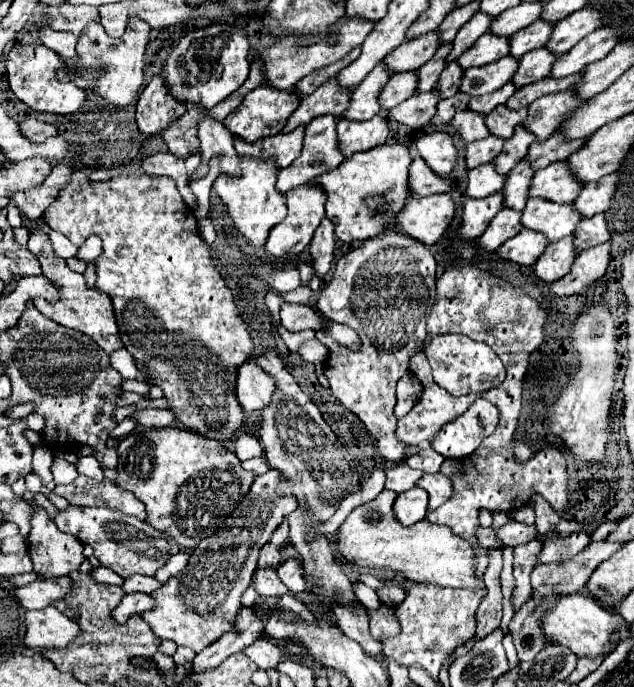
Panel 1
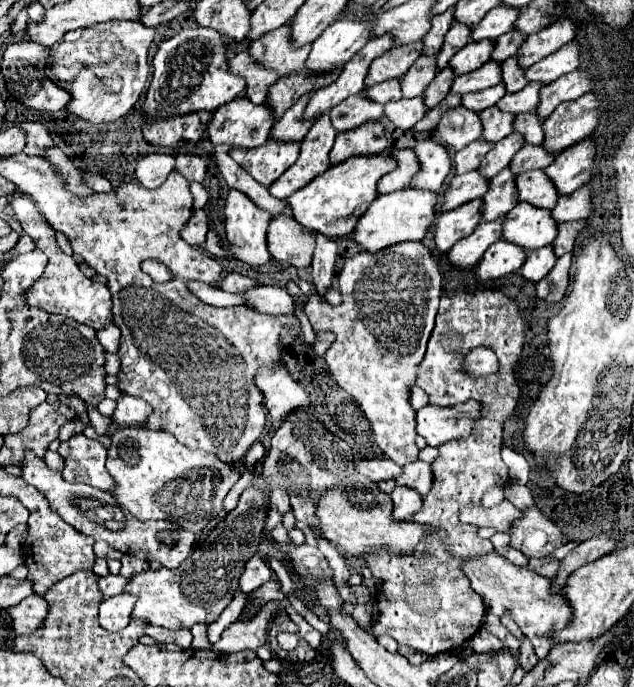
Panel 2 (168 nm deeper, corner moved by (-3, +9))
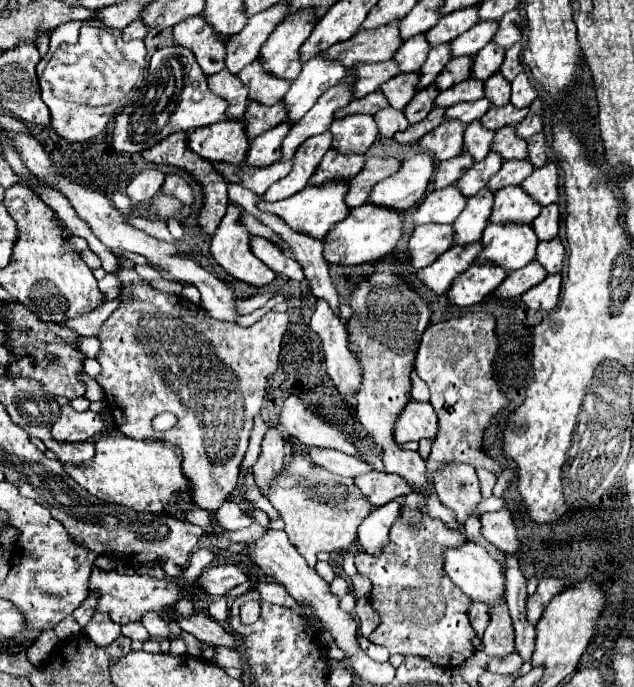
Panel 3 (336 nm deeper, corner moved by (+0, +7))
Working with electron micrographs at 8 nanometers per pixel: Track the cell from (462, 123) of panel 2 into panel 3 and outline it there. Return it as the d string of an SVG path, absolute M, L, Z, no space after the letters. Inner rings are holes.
M442 122L436 130L422 136L418 140L418 146L442 162L460 154L462 136L464 126L460 126L460 122Z

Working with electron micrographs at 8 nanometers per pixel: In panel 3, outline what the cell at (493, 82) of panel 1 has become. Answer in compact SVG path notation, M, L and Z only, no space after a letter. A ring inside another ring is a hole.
M468 78L444 92L440 92L434 100L434 106L438 108L450 108L460 102L474 102L484 98L484 82L476 82L476 78Z

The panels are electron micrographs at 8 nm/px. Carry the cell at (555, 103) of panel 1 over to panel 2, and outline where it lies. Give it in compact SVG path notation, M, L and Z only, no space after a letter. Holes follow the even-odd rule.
M537 110L531 112L523 112L515 118L515 130L523 134L527 144L543 144L543 118L539 118Z

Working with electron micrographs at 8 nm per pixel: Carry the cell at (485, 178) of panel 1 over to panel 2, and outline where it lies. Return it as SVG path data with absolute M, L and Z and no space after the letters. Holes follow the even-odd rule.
M477 170L461 174L461 176L453 176L453 180L449 182L449 190L445 192L441 210L451 210L469 200L481 198L481 196L485 196L487 188L489 188L489 180Z

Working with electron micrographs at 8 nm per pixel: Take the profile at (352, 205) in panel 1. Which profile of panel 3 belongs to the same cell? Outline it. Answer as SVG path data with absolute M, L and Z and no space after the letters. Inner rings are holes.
M306 186L304 190L300 190L298 194L294 194L288 200L280 200L280 202L274 202L274 204L268 204L266 200L260 200L256 206L262 212L278 216L292 230L322 240L324 234L328 234L330 226L334 226L334 222L340 222L342 218L346 218L346 214L350 212L348 206L344 206L344 202L342 202L346 192L348 192L348 186Z

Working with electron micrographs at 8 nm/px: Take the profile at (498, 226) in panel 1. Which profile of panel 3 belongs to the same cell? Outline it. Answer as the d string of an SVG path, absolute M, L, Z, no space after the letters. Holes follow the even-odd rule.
M474 242L474 246L452 246L436 262L418 270L416 276L424 286L440 296L448 290L452 280L472 264L476 250L480 250L480 242Z

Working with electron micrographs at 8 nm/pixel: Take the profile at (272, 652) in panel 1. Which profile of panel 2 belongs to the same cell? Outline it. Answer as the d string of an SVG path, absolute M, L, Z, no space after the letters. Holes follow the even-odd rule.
M269 602L261 608L259 614L253 616L251 622L233 622L223 634L217 644L213 644L213 650L231 654L239 650L257 650L267 644L267 628L273 620L273 616L279 612L279 602Z

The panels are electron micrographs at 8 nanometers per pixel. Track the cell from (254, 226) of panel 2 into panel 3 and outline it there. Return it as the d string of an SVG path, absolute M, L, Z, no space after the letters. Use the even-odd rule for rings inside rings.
M228 206L226 216L222 218L216 234L212 236L210 254L232 278L246 282L250 286L268 286L276 274L268 270L250 250L248 234L240 224L240 210L236 206Z

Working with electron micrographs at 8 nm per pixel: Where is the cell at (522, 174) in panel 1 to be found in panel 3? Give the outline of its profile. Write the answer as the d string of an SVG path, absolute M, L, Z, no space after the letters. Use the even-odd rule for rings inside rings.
M482 188L478 194L468 198L466 208L452 224L454 246L466 246L480 240L480 234L488 224L488 214L492 212L492 198L494 194L488 188Z

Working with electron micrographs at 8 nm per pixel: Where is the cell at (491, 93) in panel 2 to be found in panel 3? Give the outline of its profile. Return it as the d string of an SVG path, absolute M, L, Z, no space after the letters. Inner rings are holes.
M476 100L476 102L460 102L456 106L450 106L444 112L444 120L460 120L462 124L470 124L474 120L478 120L486 110L488 110L488 100Z

